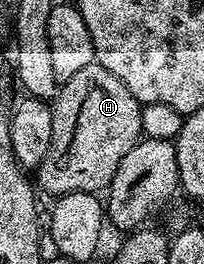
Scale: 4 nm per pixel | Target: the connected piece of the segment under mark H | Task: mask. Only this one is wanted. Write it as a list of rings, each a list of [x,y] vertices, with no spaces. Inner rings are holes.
[[[92,63],[83,66],[72,78],[67,78],[57,89],[57,95],[51,101],[53,109],[53,125],[51,126],[51,146],[43,158],[43,162],[35,170],[35,184],[42,193],[50,192],[50,197],[66,196],[72,192],[100,193],[108,189],[113,181],[115,170],[119,170],[119,162],[127,158],[127,150],[131,150],[142,139],[141,109],[142,104],[107,70],[102,64]]]

